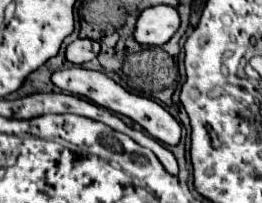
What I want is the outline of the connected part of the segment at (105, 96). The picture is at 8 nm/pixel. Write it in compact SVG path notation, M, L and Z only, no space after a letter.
M73 66L73 68L67 68L67 70L57 70L53 72L51 76L53 84L59 86L63 92L69 92L69 94L75 94L75 96L83 96L83 98L89 98L93 100L95 104L103 106L103 108L109 108L117 114L123 114L123 116L129 116L131 120L135 120L137 124L141 124L153 138L157 138L159 142L165 142L165 144L179 144L181 140L181 124L179 120L175 120L161 104L157 104L155 100L151 98L145 98L145 96L139 96L139 94L131 94L127 92L123 86L119 86L115 80L111 80L107 74L103 72L97 72L97 70L87 70L87 68L81 68L81 66Z

